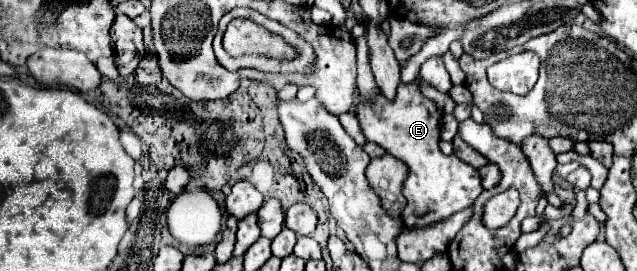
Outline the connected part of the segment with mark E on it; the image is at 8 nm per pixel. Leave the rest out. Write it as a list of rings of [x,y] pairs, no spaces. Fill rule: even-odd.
[[[428,59],[422,69],[420,77],[412,83],[400,83],[396,97],[388,101],[382,93],[378,93],[370,101],[360,101],[356,105],[356,117],[368,141],[378,143],[390,155],[404,161],[410,169],[408,179],[404,183],[404,197],[406,206],[402,212],[402,220],[407,227],[424,227],[450,217],[456,211],[462,211],[472,205],[472,201],[482,193],[480,175],[474,167],[468,167],[458,157],[446,157],[440,147],[440,113],[436,105],[426,99],[420,91],[420,81],[432,85],[434,89],[448,91],[452,87],[450,75],[444,69],[442,59]]]

